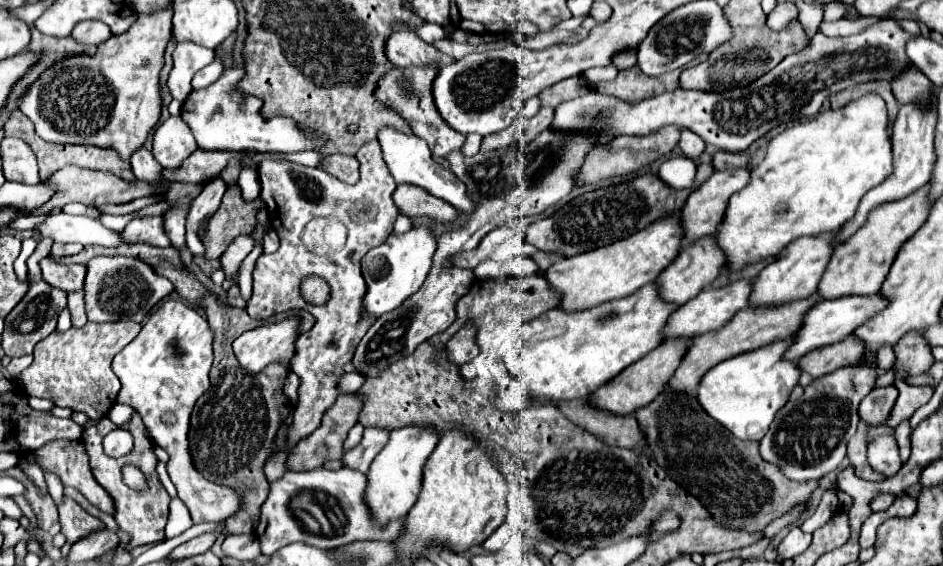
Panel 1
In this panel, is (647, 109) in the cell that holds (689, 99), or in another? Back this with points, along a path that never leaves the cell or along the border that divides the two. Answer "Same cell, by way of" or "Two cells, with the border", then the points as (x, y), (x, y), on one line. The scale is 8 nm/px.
Same cell, by way of (687, 102)

